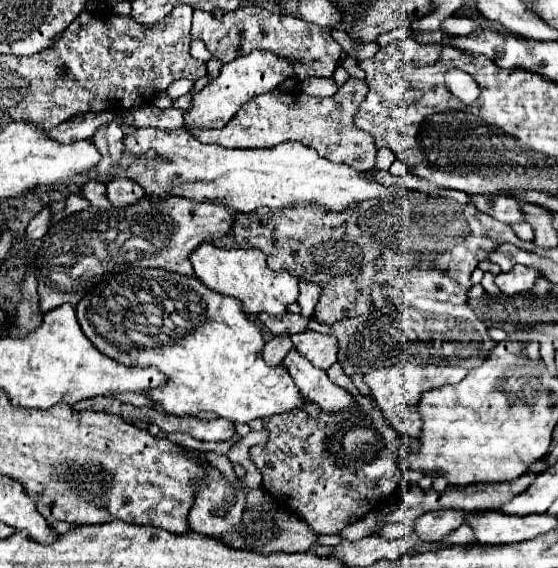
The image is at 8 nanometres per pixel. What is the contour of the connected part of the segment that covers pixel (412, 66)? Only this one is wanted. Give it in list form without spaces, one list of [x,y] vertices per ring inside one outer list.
[[[413,38],[395,40],[385,48],[379,48],[377,54],[369,60],[361,60],[359,66],[365,70],[369,94],[359,106],[359,112],[355,114],[353,122],[359,130],[365,130],[373,136],[377,148],[389,148],[393,144],[387,144],[387,126],[393,124],[393,112],[395,108],[405,106],[405,102],[411,102],[411,95],[407,90],[407,80],[429,80],[429,78],[443,78],[443,74],[453,66],[453,58],[449,58],[449,50],[441,50],[441,44],[419,44]]]

